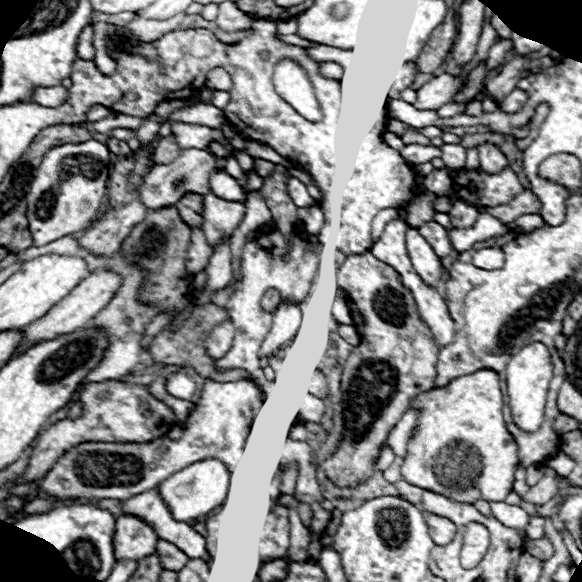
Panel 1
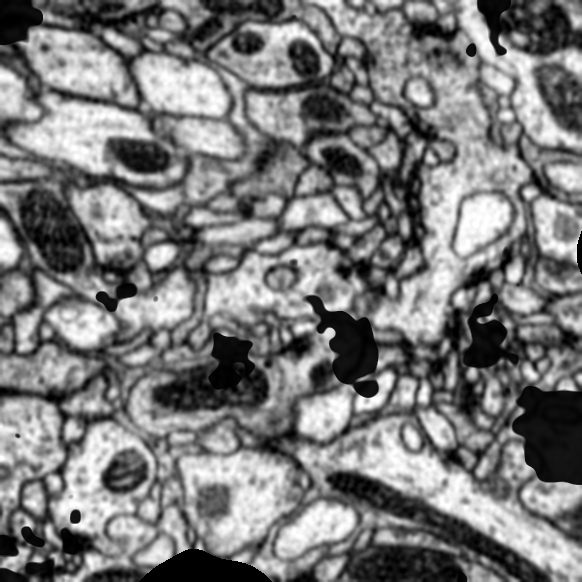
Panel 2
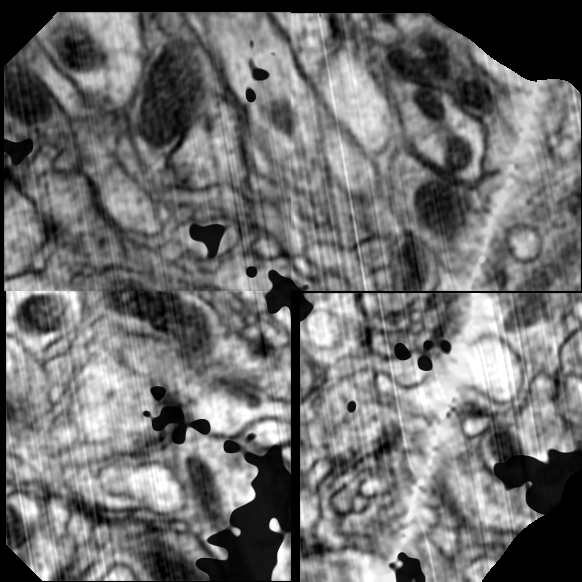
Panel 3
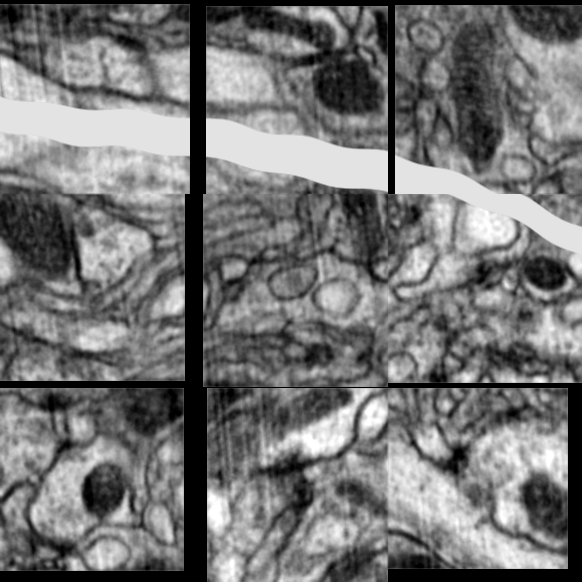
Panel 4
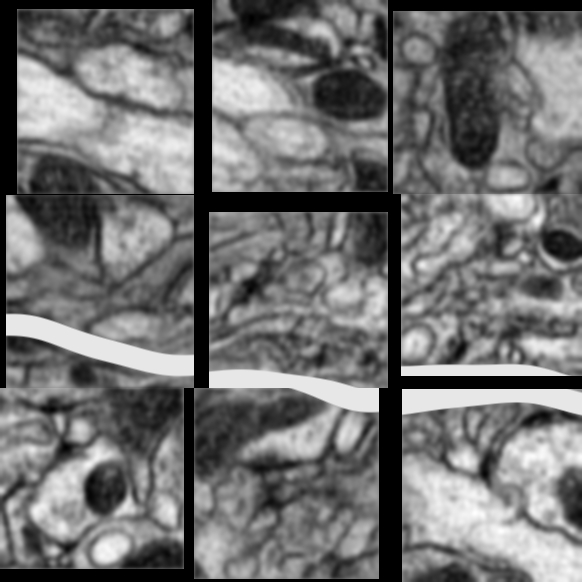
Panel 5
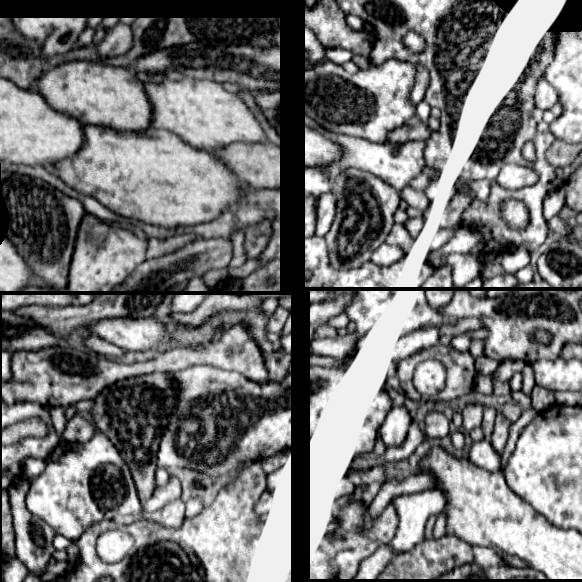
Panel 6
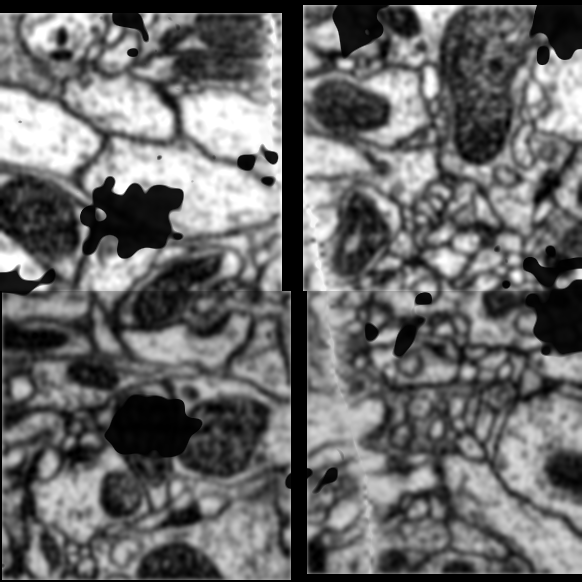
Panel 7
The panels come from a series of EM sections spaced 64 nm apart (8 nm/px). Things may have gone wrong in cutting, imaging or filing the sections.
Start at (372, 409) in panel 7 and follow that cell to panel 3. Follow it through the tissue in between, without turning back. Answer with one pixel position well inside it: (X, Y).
(273, 434)

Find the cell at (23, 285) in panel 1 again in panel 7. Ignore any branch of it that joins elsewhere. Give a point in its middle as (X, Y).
(225, 123)

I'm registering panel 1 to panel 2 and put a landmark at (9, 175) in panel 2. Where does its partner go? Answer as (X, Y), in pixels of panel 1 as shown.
(35, 477)

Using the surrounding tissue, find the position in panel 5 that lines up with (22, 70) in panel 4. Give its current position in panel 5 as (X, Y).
(41, 72)

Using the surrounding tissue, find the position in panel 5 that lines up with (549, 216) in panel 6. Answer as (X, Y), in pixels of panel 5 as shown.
(547, 198)

